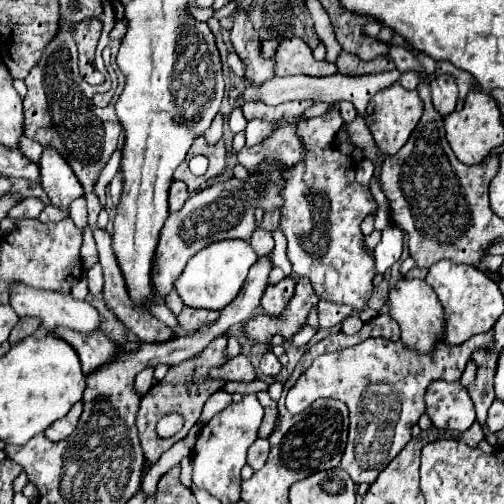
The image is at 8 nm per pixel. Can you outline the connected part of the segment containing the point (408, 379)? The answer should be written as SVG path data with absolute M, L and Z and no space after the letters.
M493 330L487 334L477 334L469 338L467 342L459 346L449 346L449 344L437 344L433 352L423 354L423 352L409 352L405 344L401 342L391 342L385 338L369 338L357 346L345 348L341 352L333 354L323 354L317 360L313 360L311 368L301 374L301 378L295 382L295 386L287 392L287 408L291 412L301 412L309 408L311 402L317 398L333 398L341 400L349 408L349 440L347 448L341 460L341 468L349 472L355 484L373 484L379 472L405 448L405 444L411 440L411 428L419 422L419 418L425 414L425 392L433 380L447 380L447 382L457 382L471 358L471 354L479 348L489 348L493 346Z

